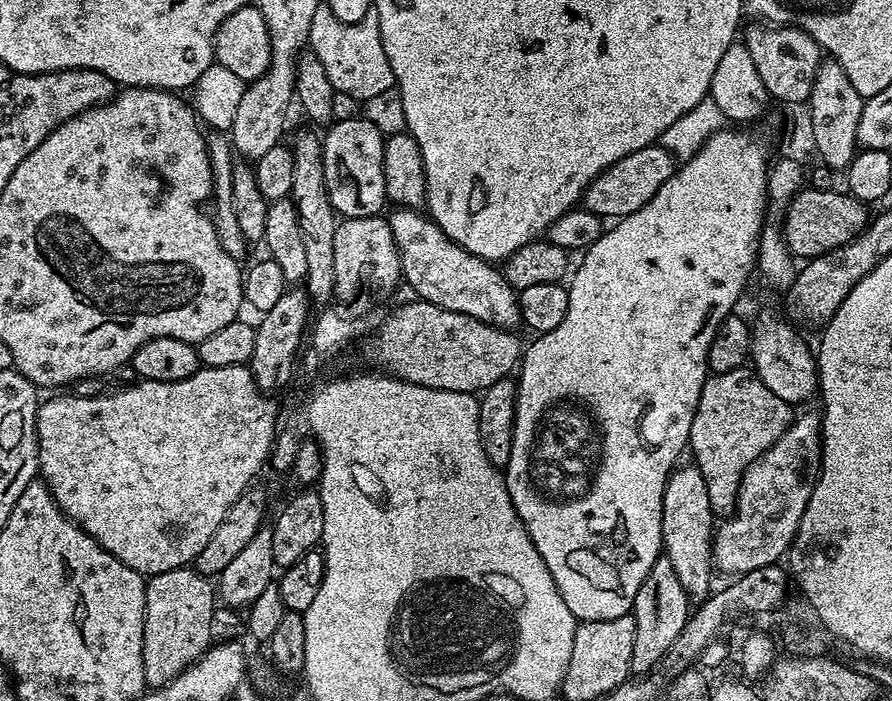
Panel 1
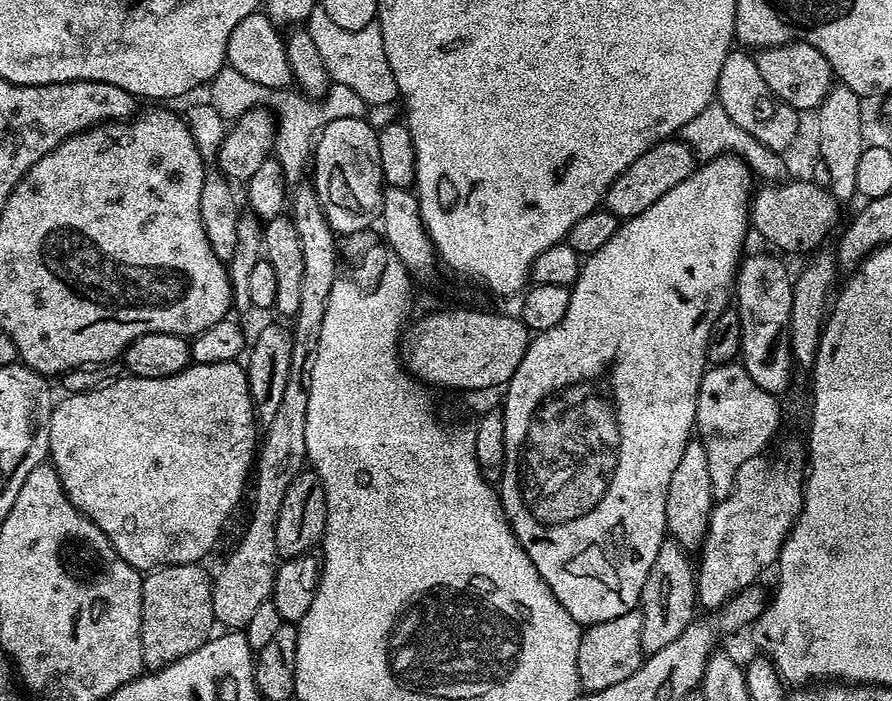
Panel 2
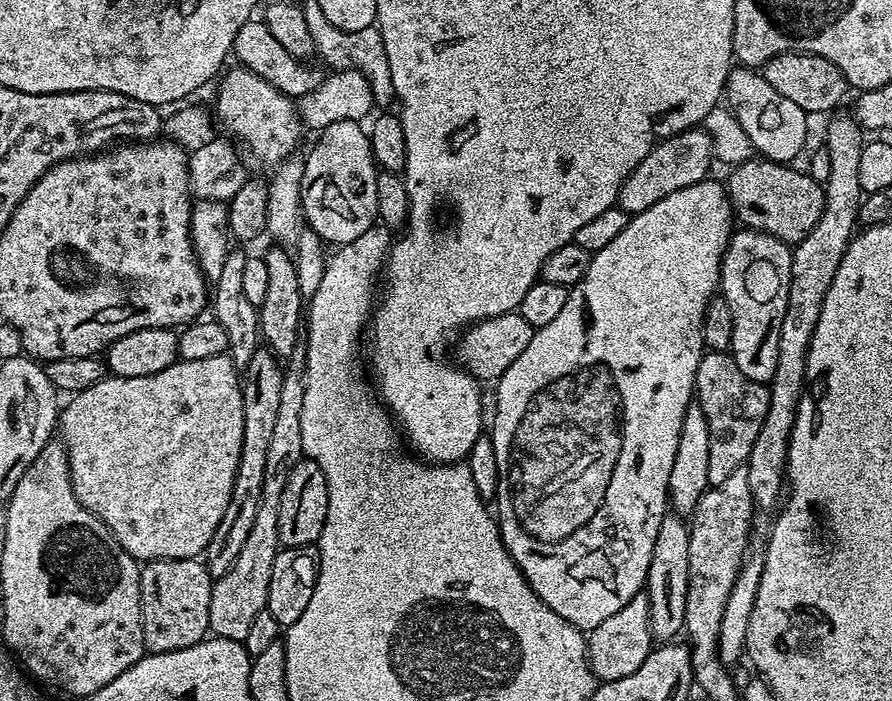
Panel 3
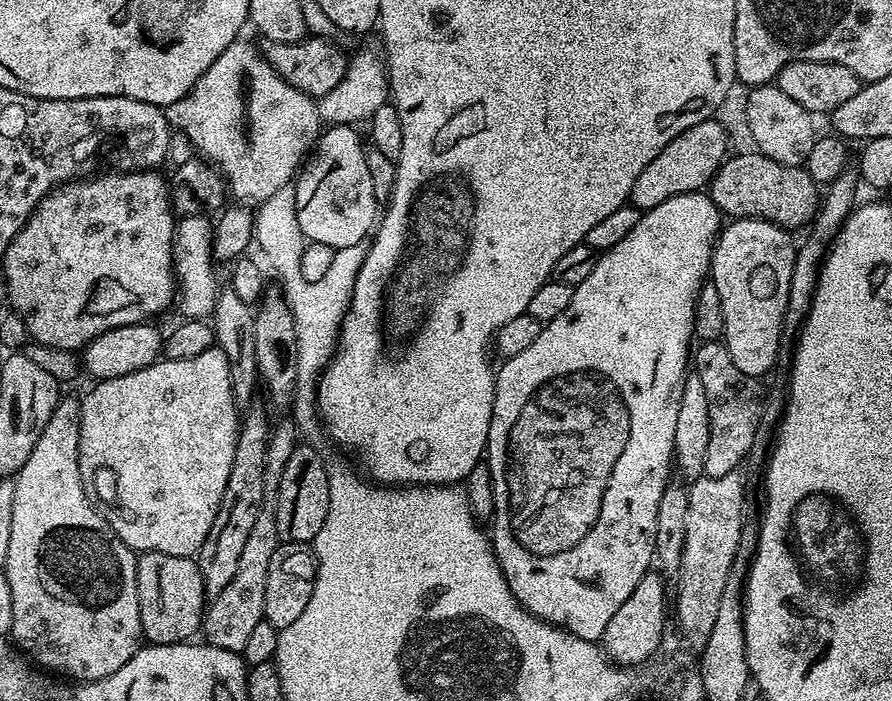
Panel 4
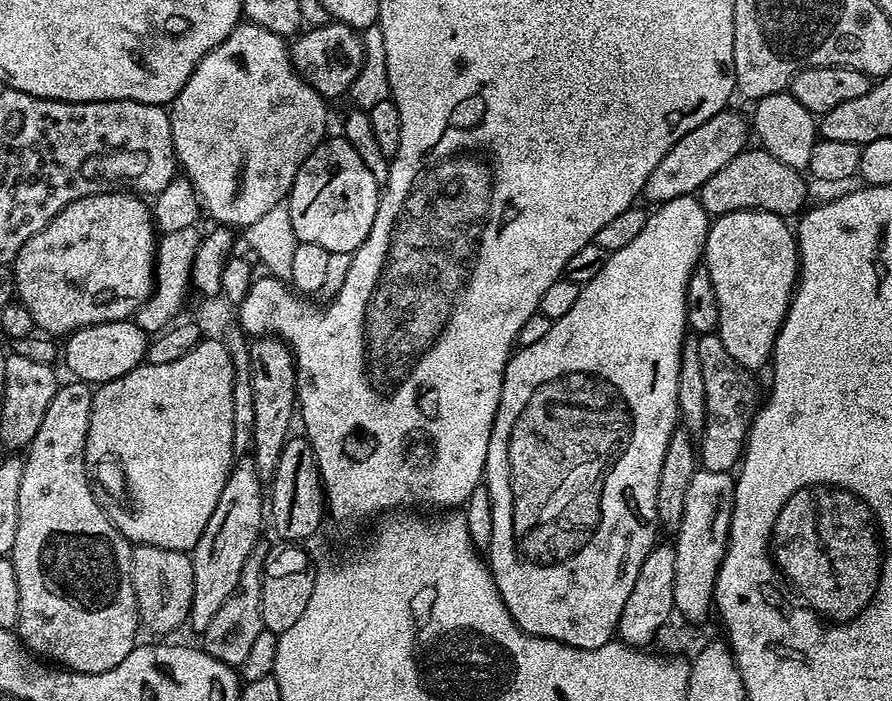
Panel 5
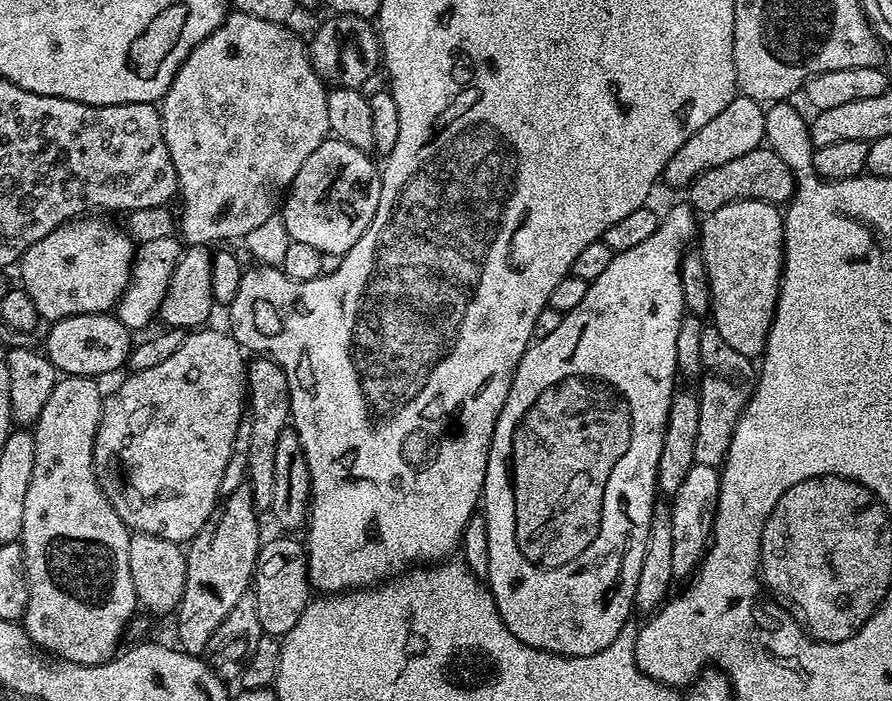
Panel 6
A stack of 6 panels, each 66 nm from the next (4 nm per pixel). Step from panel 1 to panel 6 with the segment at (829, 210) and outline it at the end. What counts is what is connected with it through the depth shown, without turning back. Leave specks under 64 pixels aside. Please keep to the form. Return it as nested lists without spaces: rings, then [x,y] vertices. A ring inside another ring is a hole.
[[[761,146],[750,150],[750,154],[742,154],[742,158],[733,158],[722,166],[714,166],[714,170],[706,170],[694,183],[688,185],[686,200],[697,213],[707,214],[722,210],[722,206],[739,200],[757,200],[784,206],[795,192],[796,179],[790,166],[786,166],[786,162],[782,162],[782,158],[778,158],[778,154],[771,148]]]

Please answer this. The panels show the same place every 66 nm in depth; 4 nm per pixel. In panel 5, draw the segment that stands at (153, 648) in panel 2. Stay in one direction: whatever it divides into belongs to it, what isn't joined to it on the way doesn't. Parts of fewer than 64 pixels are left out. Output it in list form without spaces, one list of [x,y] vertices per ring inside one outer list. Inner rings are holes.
[[[137,544],[132,549],[132,581],[140,622],[152,632],[172,632],[188,624],[194,598],[194,566],[189,553]]]

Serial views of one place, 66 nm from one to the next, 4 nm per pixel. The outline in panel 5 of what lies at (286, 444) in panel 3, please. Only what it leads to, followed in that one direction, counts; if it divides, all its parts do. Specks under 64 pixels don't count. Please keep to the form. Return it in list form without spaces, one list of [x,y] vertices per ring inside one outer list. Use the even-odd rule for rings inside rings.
[[[259,543],[247,558],[242,568],[242,577],[230,598],[222,604],[214,619],[202,633],[200,646],[212,657],[218,658],[224,664],[239,667],[245,660],[251,645],[263,630],[261,622],[261,578],[264,574],[265,556],[269,547],[265,543]]]

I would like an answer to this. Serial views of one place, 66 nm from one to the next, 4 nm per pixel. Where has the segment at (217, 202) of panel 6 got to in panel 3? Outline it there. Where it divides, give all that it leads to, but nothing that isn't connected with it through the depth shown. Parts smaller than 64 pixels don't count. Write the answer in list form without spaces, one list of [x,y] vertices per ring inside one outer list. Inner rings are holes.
[[[229,67],[219,77],[220,89],[216,92],[216,108],[214,107],[215,119],[220,124],[224,123],[225,130],[229,132],[225,133],[229,137],[248,147],[249,154],[258,163],[280,165],[297,151],[296,143],[300,140],[300,132],[302,133],[297,105],[293,97],[282,94],[274,86],[270,86],[270,82],[258,78],[258,74],[254,74],[249,68],[235,67]]]

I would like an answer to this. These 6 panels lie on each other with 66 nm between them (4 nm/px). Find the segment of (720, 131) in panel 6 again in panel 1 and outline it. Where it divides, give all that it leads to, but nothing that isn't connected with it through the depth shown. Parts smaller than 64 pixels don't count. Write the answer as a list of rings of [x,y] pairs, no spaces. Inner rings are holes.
[[[659,143],[634,150],[634,154],[626,154],[626,158],[614,162],[614,166],[610,166],[605,172],[598,174],[594,182],[590,182],[582,197],[582,206],[601,218],[634,214],[634,210],[642,210],[642,206],[646,206],[646,202],[650,202],[650,198],[654,198],[654,194],[658,194],[658,190],[662,190],[666,182],[670,182],[677,167],[676,157],[660,147]]]

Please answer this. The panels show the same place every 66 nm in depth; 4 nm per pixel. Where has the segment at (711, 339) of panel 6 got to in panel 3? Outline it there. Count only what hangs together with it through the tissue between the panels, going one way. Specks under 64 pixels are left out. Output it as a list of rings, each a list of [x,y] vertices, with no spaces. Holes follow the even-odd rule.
[[[705,351],[696,371],[695,399],[706,416],[710,430],[710,478],[709,485],[726,482],[734,470],[744,468],[750,450],[754,450],[754,438],[762,430],[762,418],[768,409],[768,386],[746,378],[728,352]]]

